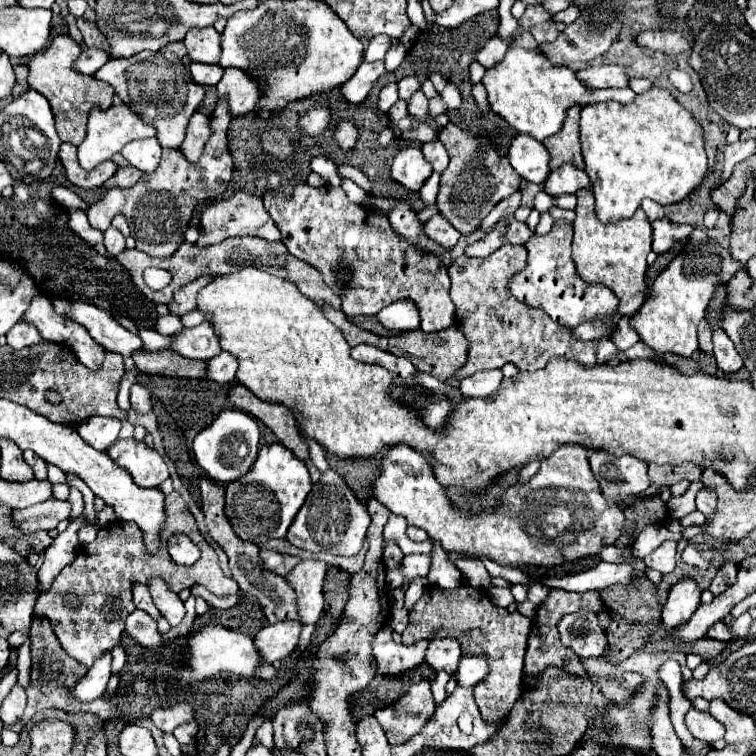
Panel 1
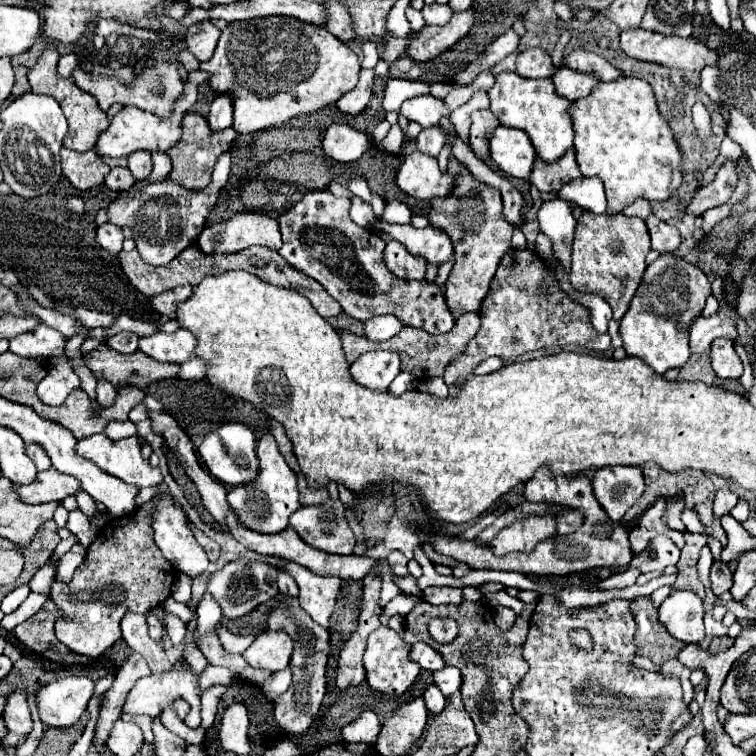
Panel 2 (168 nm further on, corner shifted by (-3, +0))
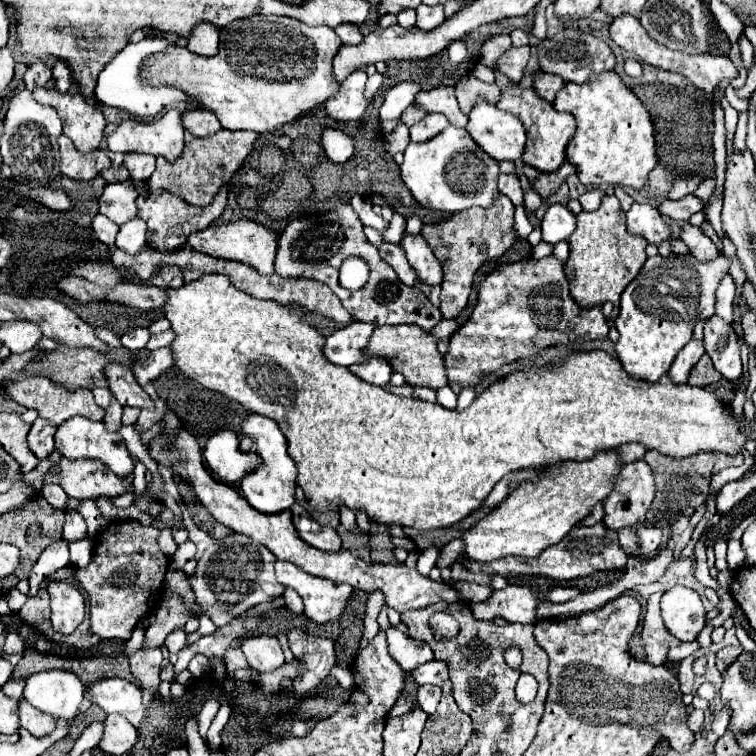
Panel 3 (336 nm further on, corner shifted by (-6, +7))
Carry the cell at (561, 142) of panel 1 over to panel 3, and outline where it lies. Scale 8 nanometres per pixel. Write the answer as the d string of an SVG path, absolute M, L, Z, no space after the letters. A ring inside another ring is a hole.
M565 162L559 170L549 172L549 174L539 172L539 170L531 168L531 166L523 166L523 174L525 174L527 180L531 182L533 190L545 200L545 198L549 198L549 196L559 188L559 184L561 184L563 180L567 180L567 176L575 174L575 166L571 166L569 162Z

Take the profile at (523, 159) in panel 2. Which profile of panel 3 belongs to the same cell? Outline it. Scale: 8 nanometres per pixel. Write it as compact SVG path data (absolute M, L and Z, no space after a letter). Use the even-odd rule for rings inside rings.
M477 98L469 112L469 122L465 130L471 138L495 160L519 160L525 148L525 128L523 124L501 112L495 104L489 104L485 98Z

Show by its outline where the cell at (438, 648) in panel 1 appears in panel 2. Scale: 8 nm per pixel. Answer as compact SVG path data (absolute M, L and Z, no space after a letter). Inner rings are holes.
M414 643L412 659L416 659L416 663L426 671L440 671L446 667L444 657L426 643Z

